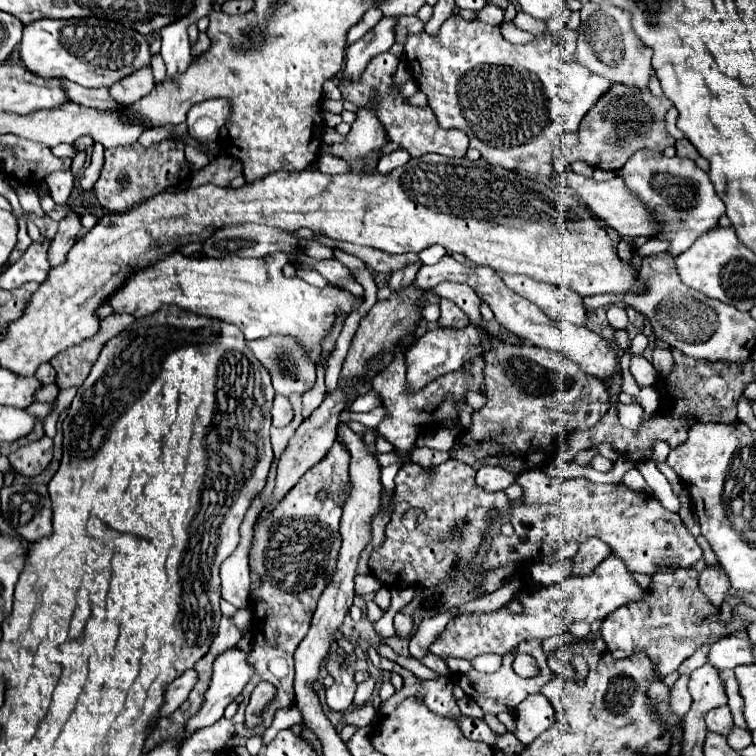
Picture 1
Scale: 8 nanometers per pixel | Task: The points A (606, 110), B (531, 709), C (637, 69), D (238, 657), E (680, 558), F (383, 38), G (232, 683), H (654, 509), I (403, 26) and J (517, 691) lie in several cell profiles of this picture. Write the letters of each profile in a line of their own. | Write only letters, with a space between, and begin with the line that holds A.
A
B
C
D G
E H
F
I
J

